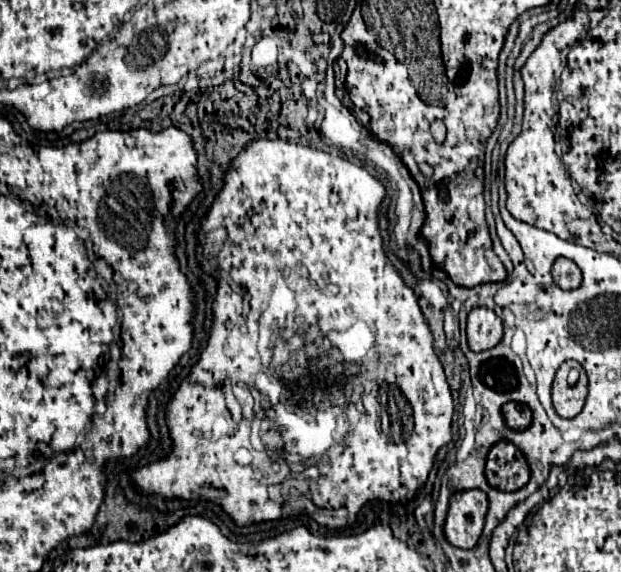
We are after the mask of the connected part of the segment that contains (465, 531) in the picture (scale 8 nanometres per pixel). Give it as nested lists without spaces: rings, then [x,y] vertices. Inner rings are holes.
[[[463,491],[451,497],[445,535],[447,541],[461,549],[471,549],[483,533],[483,523],[489,511],[489,499],[483,491]]]

